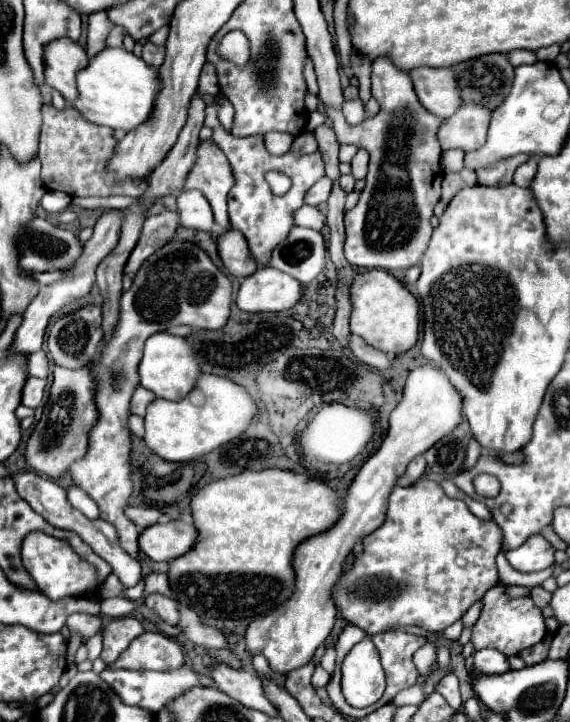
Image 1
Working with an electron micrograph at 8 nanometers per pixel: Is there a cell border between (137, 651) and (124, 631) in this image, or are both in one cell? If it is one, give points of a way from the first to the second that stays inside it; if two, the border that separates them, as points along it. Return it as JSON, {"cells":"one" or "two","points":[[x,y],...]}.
{"cells":"two","points":[[111,665],[113,663],[116,663],[116,660],[128,649],[128,646],[136,638],[138,638],[138,636],[141,636],[147,629]]}

